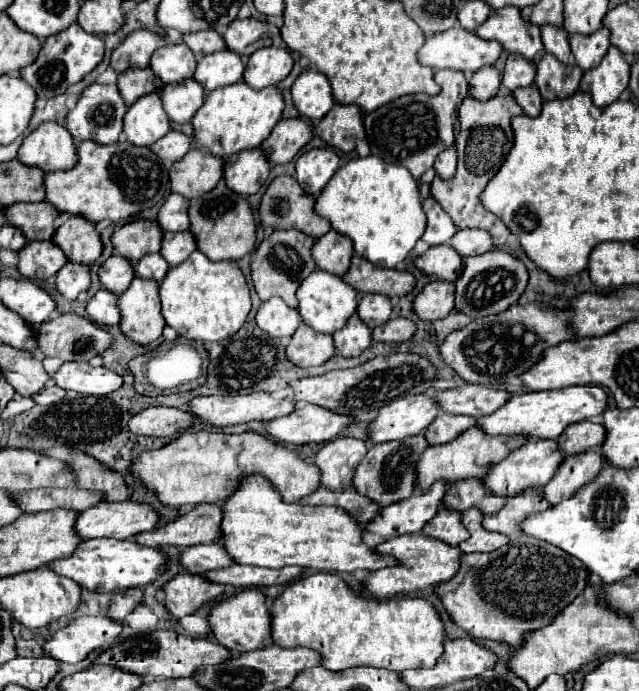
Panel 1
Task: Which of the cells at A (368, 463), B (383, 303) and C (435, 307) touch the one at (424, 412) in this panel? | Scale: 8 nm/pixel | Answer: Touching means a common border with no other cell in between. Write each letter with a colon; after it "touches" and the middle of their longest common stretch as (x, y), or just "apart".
A: touches (395, 441)
B: apart
C: apart

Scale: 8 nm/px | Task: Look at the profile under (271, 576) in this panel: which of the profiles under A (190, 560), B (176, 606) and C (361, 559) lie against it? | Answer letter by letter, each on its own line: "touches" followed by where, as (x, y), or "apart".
A: touches (217, 568)
B: touches (211, 582)
C: touches (268, 567)

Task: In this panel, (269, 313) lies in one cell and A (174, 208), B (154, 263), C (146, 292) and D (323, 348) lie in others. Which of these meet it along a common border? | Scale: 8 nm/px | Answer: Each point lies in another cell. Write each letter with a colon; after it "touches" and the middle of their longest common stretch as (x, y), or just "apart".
A: apart
B: apart
C: apart
D: touches (295, 331)

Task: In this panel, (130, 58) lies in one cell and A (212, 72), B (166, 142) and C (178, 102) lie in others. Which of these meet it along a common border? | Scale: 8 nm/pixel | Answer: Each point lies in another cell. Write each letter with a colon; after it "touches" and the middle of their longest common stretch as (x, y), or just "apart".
A: apart
B: apart
C: apart

